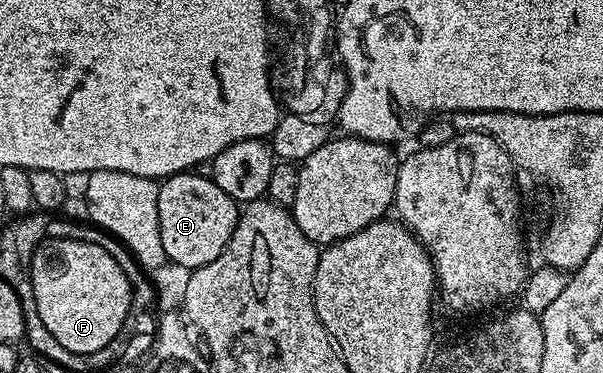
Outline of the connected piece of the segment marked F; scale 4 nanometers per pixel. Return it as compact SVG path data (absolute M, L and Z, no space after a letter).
M56 235L48 236L46 239L40 240L31 251L31 290L33 291L33 299L37 307L37 315L41 319L41 323L45 323L45 331L49 331L49 335L53 335L53 339L57 339L57 343L61 347L65 347L68 355L84 355L99 351L106 344L112 343L113 339L117 339L122 331L126 316L129 314L131 301L131 284L129 279L125 279L125 271L121 271L120 265L113 260L113 255L105 251L104 247L98 246L97 243L82 242L81 239L59 238Z

